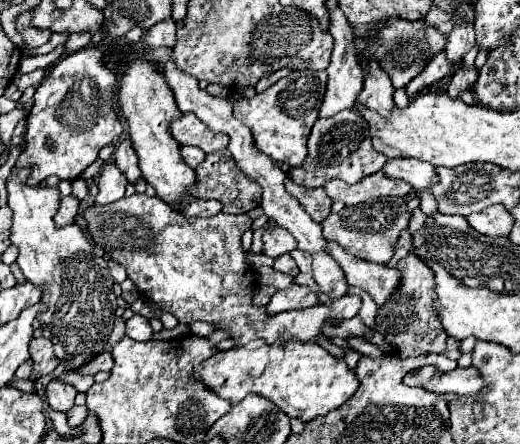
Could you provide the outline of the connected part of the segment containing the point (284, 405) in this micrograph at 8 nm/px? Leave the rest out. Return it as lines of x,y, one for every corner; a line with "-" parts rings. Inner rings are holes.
251,341
243,347
233,347
197,365
191,377
215,391
221,399
229,399
231,405
237,405
249,393
257,393
275,403
285,415
299,417
303,423
341,407
359,387
355,371
349,371
345,361
335,359
317,343
295,341
273,345

